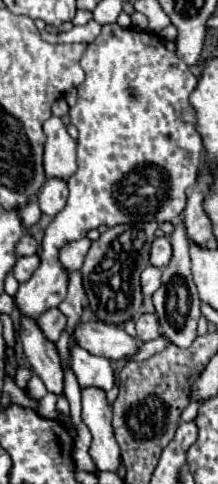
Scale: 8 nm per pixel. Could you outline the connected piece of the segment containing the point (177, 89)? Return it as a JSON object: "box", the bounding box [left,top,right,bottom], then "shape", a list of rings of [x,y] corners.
{"box":[16,24,202,318],"shape":[[[104,24],[102,26],[102,32],[100,36],[88,44],[82,60],[80,60],[80,66],[82,70],[86,72],[86,80],[78,86],[78,102],[74,108],[70,108],[70,120],[72,124],[78,128],[78,170],[68,178],[68,188],[70,188],[70,196],[68,196],[68,202],[64,206],[64,210],[60,210],[50,226],[46,228],[46,234],[44,234],[44,240],[42,240],[42,250],[40,250],[40,266],[38,270],[32,274],[30,280],[22,282],[18,292],[16,292],[16,304],[20,308],[20,312],[24,316],[30,316],[30,318],[38,318],[44,310],[52,308],[52,306],[58,306],[64,298],[66,298],[66,290],[68,290],[68,272],[64,270],[64,266],[60,264],[60,250],[74,242],[74,240],[80,240],[86,236],[88,230],[92,228],[98,228],[100,224],[106,224],[106,226],[116,226],[116,224],[134,224],[134,222],[170,222],[174,220],[176,216],[182,214],[184,206],[186,206],[186,192],[188,188],[194,186],[196,182],[196,176],[198,176],[198,168],[200,168],[200,162],[202,162],[202,136],[198,136],[198,130],[196,130],[196,120],[194,120],[194,106],[190,104],[190,92],[196,88],[196,76],[190,72],[190,68],[186,64],[182,64],[182,60],[166,50],[166,46],[162,44],[162,40],[156,36],[156,34],[150,34],[150,32],[140,32],[140,30],[134,30],[134,28],[122,28],[120,24]]]}

